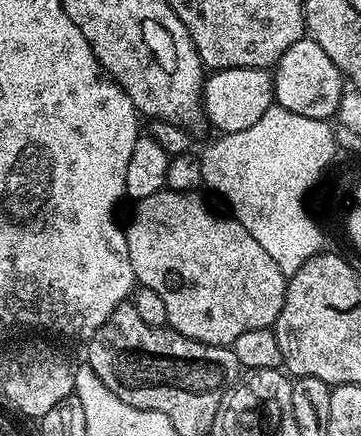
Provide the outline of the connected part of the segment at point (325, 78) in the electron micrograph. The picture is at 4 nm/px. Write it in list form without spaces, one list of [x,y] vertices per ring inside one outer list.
[[[306,36],[298,40],[280,56],[273,67],[275,83],[274,105],[285,108],[289,112],[297,112],[297,116],[309,116],[313,120],[334,119],[339,101],[345,89],[343,73],[329,60],[321,44]]]

